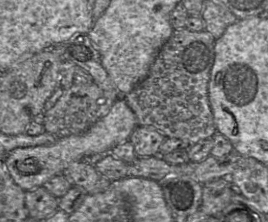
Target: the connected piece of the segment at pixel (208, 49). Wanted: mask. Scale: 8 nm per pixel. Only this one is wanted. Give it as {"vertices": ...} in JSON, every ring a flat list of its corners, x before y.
{"vertices":[[186,27,173,31,154,60,148,76,124,97,135,113,139,126,153,127,166,138,176,138,189,145,212,138,217,132,209,103,208,86,215,58,216,39,206,30,191,31]]}

